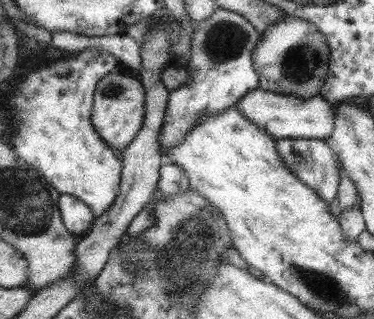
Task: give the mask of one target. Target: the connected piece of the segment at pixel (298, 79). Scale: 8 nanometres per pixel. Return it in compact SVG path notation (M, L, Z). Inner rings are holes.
M286 16L261 32L259 43L252 54L252 61L254 69L258 72L259 88L277 94L309 98L318 95L327 77L329 50L324 35L317 27L303 19ZM281 61L285 63L285 71L277 75L267 75L269 79L266 79L265 69L269 69L271 65L279 66Z

